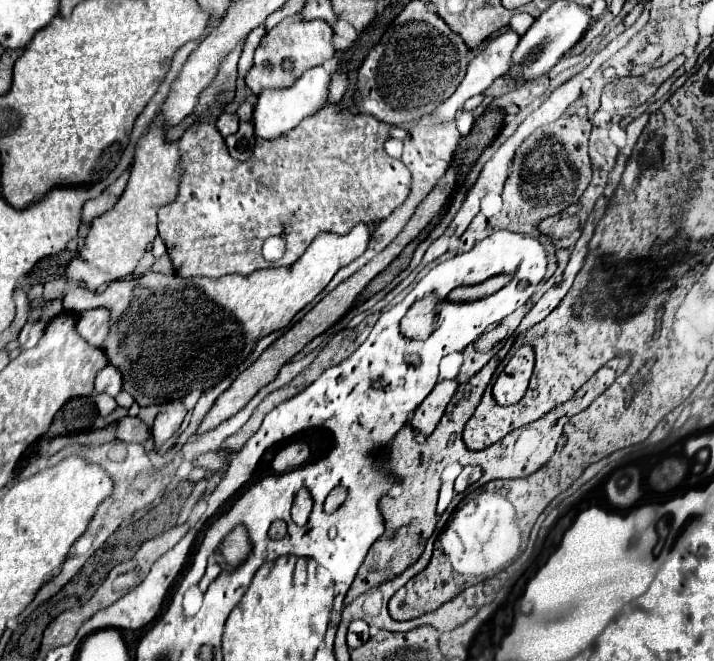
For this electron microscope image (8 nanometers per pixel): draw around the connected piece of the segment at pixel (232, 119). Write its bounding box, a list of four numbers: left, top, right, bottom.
[217,113,239,137]

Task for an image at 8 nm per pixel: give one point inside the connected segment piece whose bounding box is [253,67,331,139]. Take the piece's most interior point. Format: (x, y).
(278, 111)

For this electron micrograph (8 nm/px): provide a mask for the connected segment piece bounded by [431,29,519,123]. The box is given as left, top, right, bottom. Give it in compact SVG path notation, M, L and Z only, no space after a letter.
M509 29L509 31L501 33L501 35L497 35L497 37L495 37L495 39L493 39L493 41L483 49L483 51L479 51L475 57L471 57L471 61L469 61L469 65L467 65L465 79L461 81L461 85L457 87L457 91L455 91L447 101L443 101L443 103L435 109L435 113L431 115L433 121L435 121L435 123L447 123L447 121L453 121L457 109L461 109L463 103L465 103L469 97L483 93L483 91L485 91L485 89L487 89L487 87L489 87L497 77L505 75L505 73L509 71L511 57L513 57L513 51L517 49L517 43L519 43L517 33L513 33L513 31Z

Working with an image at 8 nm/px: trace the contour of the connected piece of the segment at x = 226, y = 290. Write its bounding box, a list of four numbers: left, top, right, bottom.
[63,223,369,407]

